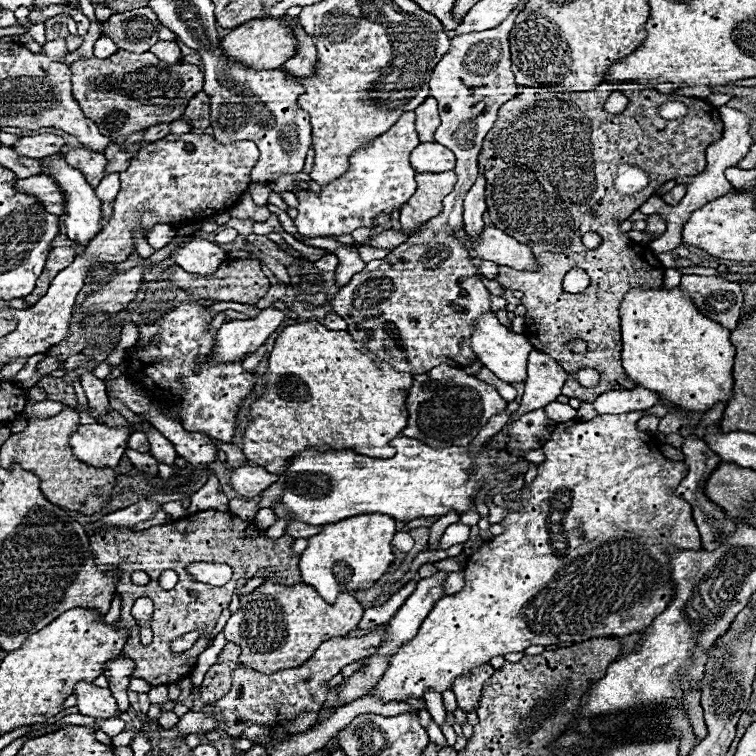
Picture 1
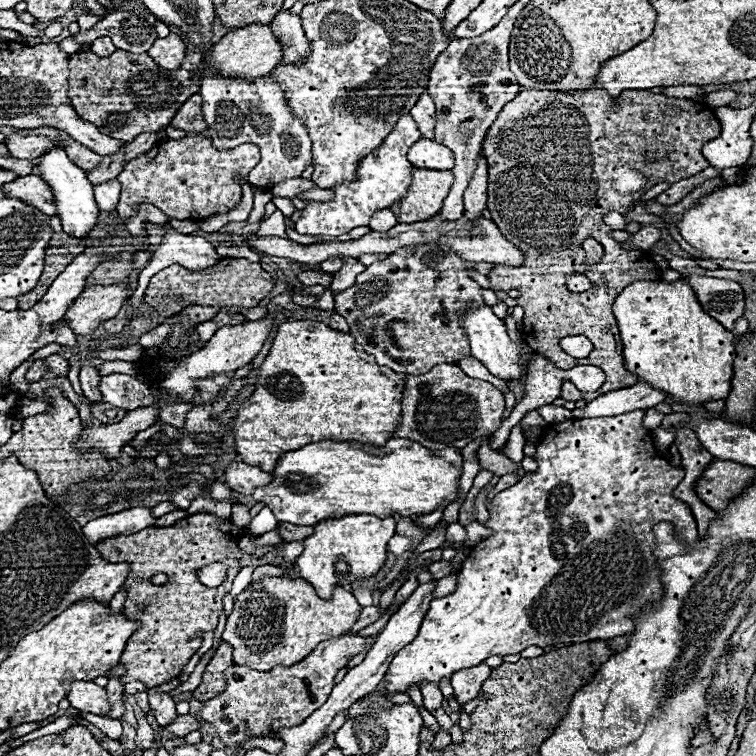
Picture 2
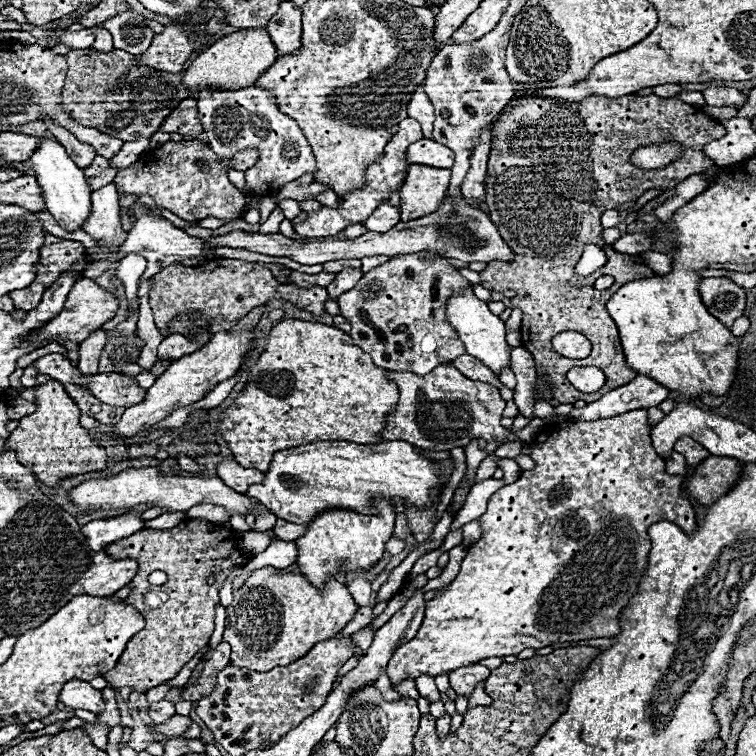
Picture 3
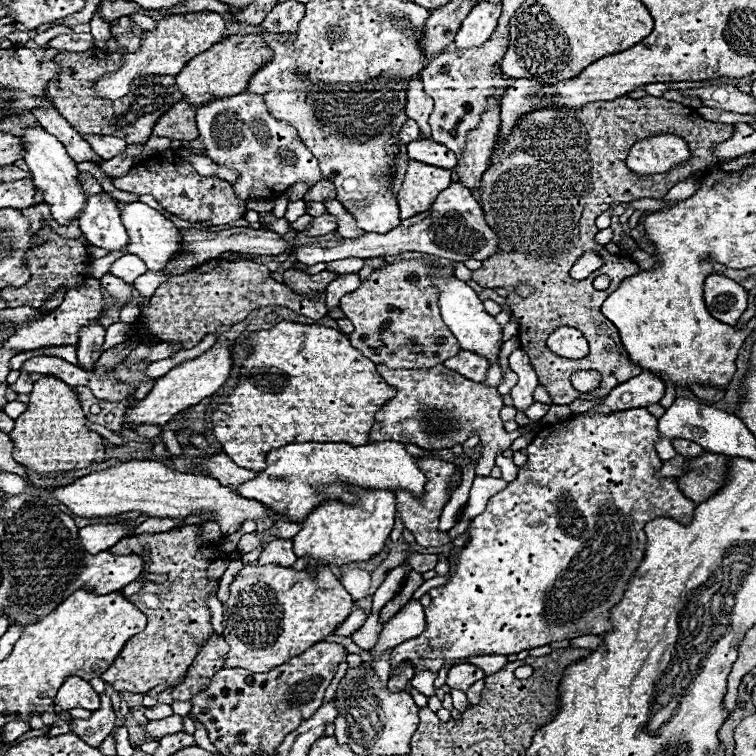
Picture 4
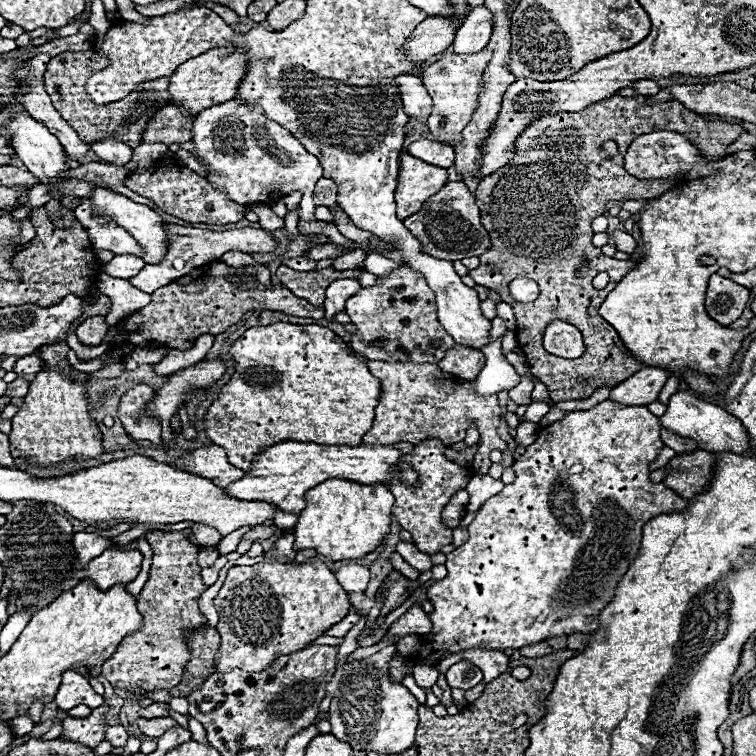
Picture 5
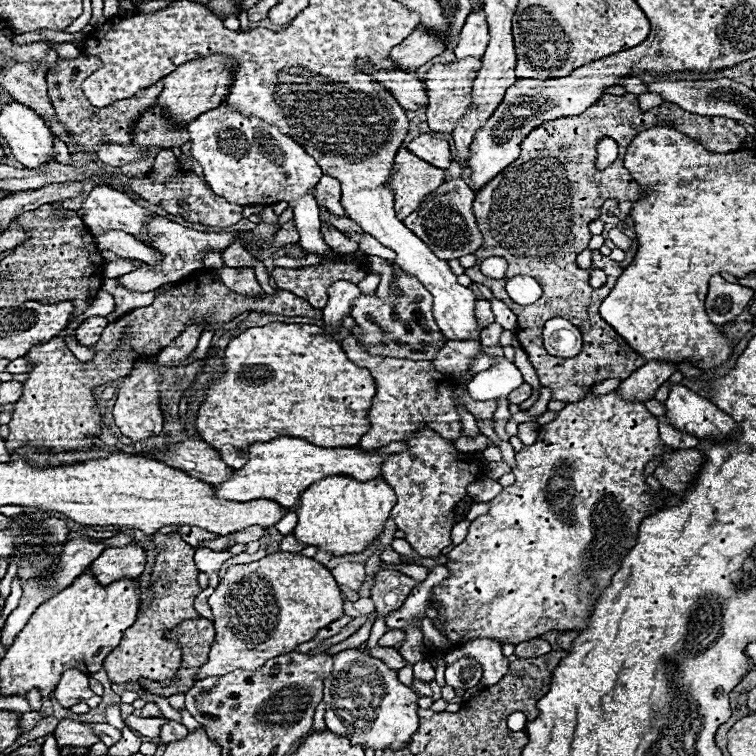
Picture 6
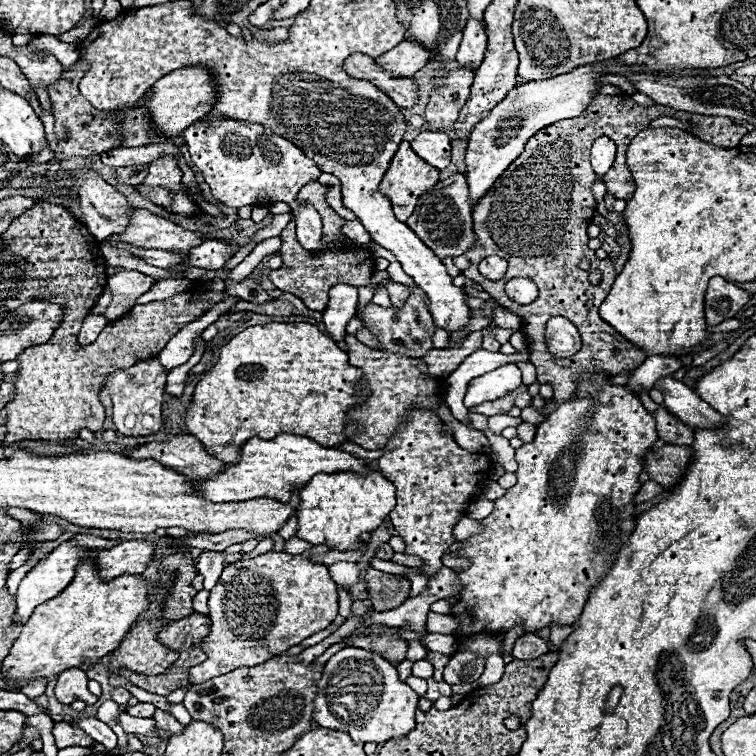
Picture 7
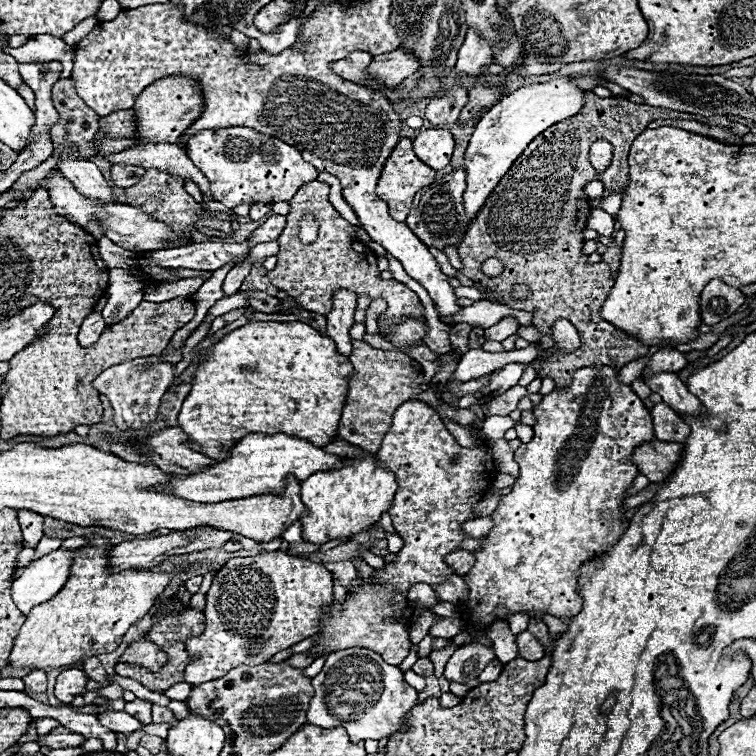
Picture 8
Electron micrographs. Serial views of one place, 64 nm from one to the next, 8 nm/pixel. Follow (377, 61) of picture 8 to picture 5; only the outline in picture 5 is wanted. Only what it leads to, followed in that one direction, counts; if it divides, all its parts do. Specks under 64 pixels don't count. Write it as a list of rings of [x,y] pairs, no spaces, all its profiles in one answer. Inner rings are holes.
[[[430,16],[414,30],[414,38],[410,38],[404,48],[414,58],[414,62],[424,62],[436,54],[442,54],[456,36],[458,20],[454,16]]]

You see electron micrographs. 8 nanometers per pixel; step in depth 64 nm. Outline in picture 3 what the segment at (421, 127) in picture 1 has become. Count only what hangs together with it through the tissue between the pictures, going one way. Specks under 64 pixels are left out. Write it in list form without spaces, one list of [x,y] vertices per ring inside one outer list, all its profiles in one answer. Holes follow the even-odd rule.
[[[418,88],[418,90],[412,94],[412,100],[410,100],[410,104],[408,104],[408,116],[420,122],[424,138],[432,138],[434,106],[432,106],[432,102],[428,100],[426,92],[422,92],[422,88]]]

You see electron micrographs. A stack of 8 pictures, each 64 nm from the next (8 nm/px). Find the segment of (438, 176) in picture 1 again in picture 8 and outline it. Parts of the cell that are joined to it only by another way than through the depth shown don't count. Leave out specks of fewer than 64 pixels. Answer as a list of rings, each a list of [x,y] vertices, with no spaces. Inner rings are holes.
[[[400,138],[398,146],[394,148],[394,152],[390,154],[390,158],[384,164],[384,170],[382,170],[380,180],[378,180],[376,194],[382,200],[386,200],[386,204],[390,208],[390,214],[394,216],[394,220],[404,222],[408,218],[410,210],[412,210],[412,200],[414,200],[416,192],[420,192],[424,186],[432,184],[434,178],[436,178],[436,170],[432,170],[430,166],[422,164],[422,160],[418,160],[418,156],[412,150],[412,140],[410,138]]]

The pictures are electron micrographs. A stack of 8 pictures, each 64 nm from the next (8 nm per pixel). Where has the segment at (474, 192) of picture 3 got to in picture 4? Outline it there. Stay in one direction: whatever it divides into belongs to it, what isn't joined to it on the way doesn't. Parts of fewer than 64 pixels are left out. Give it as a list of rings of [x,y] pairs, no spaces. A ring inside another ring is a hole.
[[[490,100],[486,112],[482,114],[482,122],[474,132],[468,134],[464,158],[458,160],[460,184],[466,186],[468,190],[480,188],[480,180],[488,168],[488,160],[492,156],[498,130],[500,130],[500,108],[496,106],[496,100]]]

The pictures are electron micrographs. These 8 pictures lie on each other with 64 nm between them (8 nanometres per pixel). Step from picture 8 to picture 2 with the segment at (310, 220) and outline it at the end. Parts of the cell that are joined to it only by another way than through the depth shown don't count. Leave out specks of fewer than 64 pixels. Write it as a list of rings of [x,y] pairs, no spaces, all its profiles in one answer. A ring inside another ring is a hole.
[[[208,68],[202,76],[202,110],[214,146],[234,148],[238,144],[252,142],[258,144],[262,152],[262,162],[258,162],[258,166],[248,174],[248,182],[256,188],[272,188],[286,178],[296,178],[312,162],[308,130],[302,120],[292,114],[284,90],[278,86],[280,84],[270,74],[254,80],[242,80],[224,78]]]

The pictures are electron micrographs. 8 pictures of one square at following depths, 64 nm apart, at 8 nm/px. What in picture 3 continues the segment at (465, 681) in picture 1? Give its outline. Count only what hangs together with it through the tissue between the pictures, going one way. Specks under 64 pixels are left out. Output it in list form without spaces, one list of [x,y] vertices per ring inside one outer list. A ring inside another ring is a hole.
[[[474,664],[474,666],[464,666],[464,668],[458,668],[454,672],[448,674],[450,676],[450,686],[456,694],[460,696],[470,696],[472,690],[486,680],[486,676],[490,676],[490,670],[486,666],[480,666],[480,664]]]

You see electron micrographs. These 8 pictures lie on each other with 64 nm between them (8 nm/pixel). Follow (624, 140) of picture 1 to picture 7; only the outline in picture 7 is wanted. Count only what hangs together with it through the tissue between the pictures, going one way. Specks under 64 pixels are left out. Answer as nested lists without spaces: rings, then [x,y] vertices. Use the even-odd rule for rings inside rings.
[[[598,94],[594,96],[590,108],[582,116],[568,122],[556,122],[550,124],[548,128],[538,130],[530,138],[530,142],[526,142],[524,152],[506,168],[506,172],[472,208],[474,232],[478,236],[478,242],[474,248],[466,252],[472,264],[462,274],[472,282],[482,284],[482,288],[496,302],[500,302],[504,308],[508,308],[510,312],[522,318],[522,332],[530,350],[530,362],[538,370],[538,382],[550,384],[554,388],[556,402],[574,398],[578,386],[576,382],[582,378],[582,374],[600,372],[600,374],[616,376],[622,372],[636,370],[646,360],[646,354],[642,350],[638,350],[628,340],[624,340],[624,336],[620,336],[610,324],[606,324],[598,316],[598,308],[616,280],[616,270],[610,258],[600,260],[596,258],[596,252],[588,248],[590,238],[586,228],[596,216],[596,208],[598,208],[598,202],[590,188],[598,180],[596,172],[590,166],[590,148],[594,140],[600,136],[608,136],[616,142],[618,146],[616,160],[600,180],[606,184],[606,194],[616,196],[618,200],[630,200],[630,196],[634,196],[634,180],[624,162],[626,148],[638,132],[648,128],[650,122],[660,116],[688,122],[692,126],[692,130],[688,130],[690,134],[722,150],[736,148],[740,144],[740,138],[748,132],[744,126],[734,124],[726,116],[694,116],[690,112],[674,110],[670,106],[642,108],[632,100],[632,96],[626,94],[620,96]],[[490,254],[508,260],[508,272],[502,280],[496,282],[486,280],[478,272],[478,264]],[[582,256],[590,258],[592,268],[602,270],[602,282],[598,286],[592,286],[588,282],[588,274],[590,274],[588,270],[578,268]],[[516,276],[530,278],[538,284],[540,298],[536,302],[516,304],[506,296],[504,284]],[[552,316],[564,316],[580,330],[582,350],[578,354],[570,358],[556,358],[546,352],[544,328]]]

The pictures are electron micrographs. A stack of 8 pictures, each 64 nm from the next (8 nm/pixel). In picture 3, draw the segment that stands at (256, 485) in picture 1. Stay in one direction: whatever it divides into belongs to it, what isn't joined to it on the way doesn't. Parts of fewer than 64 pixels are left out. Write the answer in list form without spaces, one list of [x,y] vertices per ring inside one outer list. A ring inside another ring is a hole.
[[[224,460],[218,464],[218,478],[222,478],[226,486],[244,494],[250,484],[258,484],[258,480],[264,480],[264,472],[256,468],[244,468],[236,460]]]

